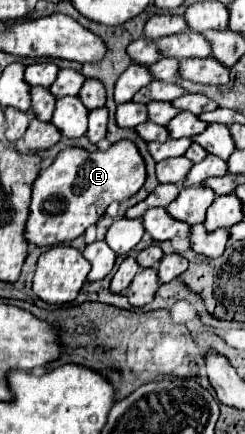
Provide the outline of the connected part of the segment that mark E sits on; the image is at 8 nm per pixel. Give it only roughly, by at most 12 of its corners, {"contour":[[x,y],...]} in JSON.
{"contour":[[130,140],[66,148],[32,186],[24,238],[58,246],[146,180]]}

